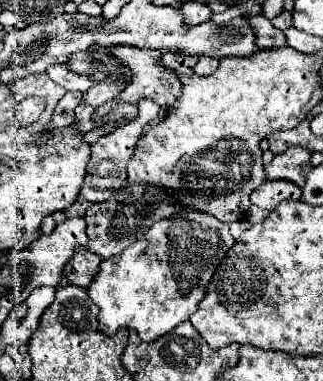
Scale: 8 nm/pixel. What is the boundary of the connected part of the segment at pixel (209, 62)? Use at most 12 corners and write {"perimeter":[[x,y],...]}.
{"perimeter":[[198,59],[196,75],[210,75],[216,71],[216,59]]}

